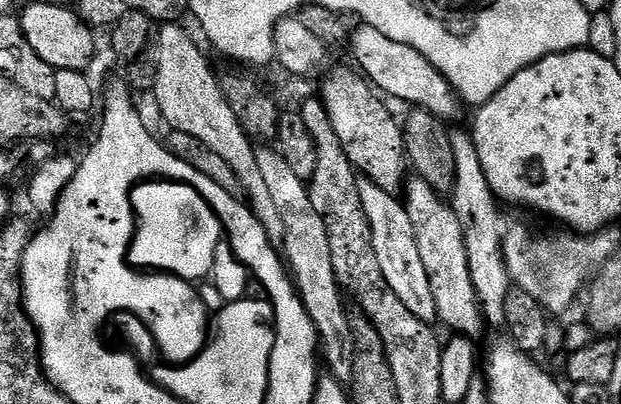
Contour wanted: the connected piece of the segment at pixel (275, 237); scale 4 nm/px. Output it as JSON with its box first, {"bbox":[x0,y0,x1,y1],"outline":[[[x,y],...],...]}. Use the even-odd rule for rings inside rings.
{"bbox":[150,24,283,243],"outline":[[[180,24],[161,25],[155,31],[150,58],[154,63],[154,82],[156,78],[156,106],[160,109],[161,116],[169,122],[172,130],[181,130],[194,136],[194,140],[206,144],[210,152],[218,152],[218,156],[226,160],[226,164],[234,170],[243,197],[253,216],[260,221],[269,242],[283,243],[282,220],[278,220],[278,212],[274,212],[270,192],[266,192],[266,184],[258,173],[253,143],[241,128],[228,101],[224,99],[221,83],[212,75],[212,70],[208,67],[203,52],[196,47],[195,40],[180,27]]]}

